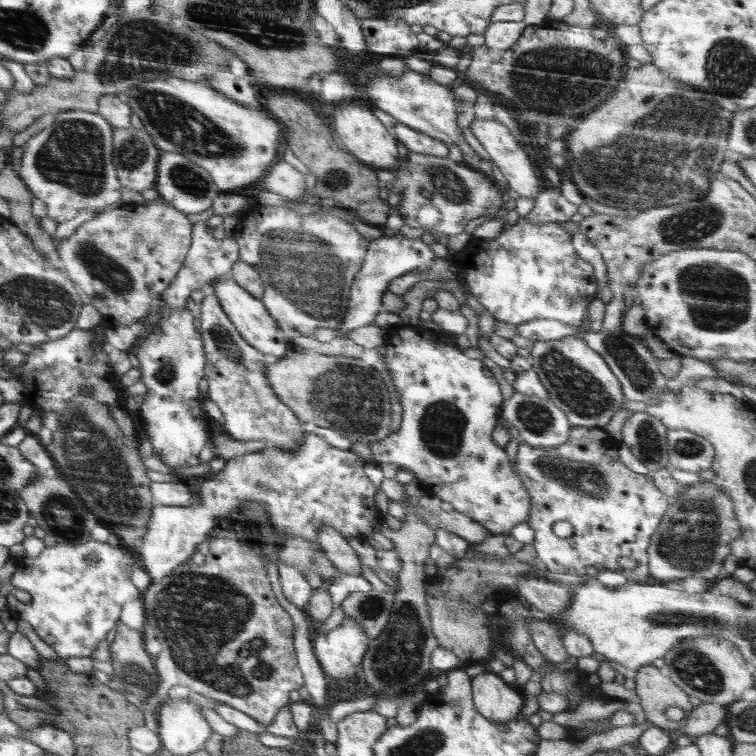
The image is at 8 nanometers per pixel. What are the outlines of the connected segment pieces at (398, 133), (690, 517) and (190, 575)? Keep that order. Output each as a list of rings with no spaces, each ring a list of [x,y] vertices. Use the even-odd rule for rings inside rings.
[[[397,121],[394,125],[392,134],[412,152],[421,155],[432,155],[437,157],[448,157],[448,145],[432,136],[425,135],[423,132],[414,130],[405,124]]]
[[[701,479],[686,490],[681,488],[672,498],[671,506],[647,548],[648,571],[662,581],[682,581],[702,568],[720,572],[722,560],[731,554],[728,544],[731,545],[740,535],[740,523],[735,519],[730,497],[715,484]]]
[[[217,527],[211,538],[208,540],[209,551],[205,555],[206,560],[204,564],[189,565],[184,568],[180,566],[174,568],[172,572],[164,576],[163,579],[153,579],[150,586],[143,592],[142,598],[144,599],[144,614],[146,617],[145,622],[150,624],[154,630],[156,630],[156,638],[160,642],[164,642],[168,646],[168,654],[162,654],[158,656],[154,661],[157,673],[161,676],[161,684],[158,684],[156,692],[152,696],[148,696],[142,704],[143,712],[150,713],[156,712],[159,707],[169,701],[169,688],[174,685],[184,685],[188,687],[192,692],[202,694],[211,700],[229,704],[232,708],[244,711],[248,716],[252,716],[262,725],[272,724],[277,712],[290,702],[290,692],[292,690],[298,690],[304,684],[302,671],[297,667],[295,656],[295,648],[293,645],[294,627],[292,617],[283,609],[283,606],[278,604],[276,597],[271,589],[271,580],[268,578],[268,572],[262,564],[262,560],[258,556],[252,554],[252,550],[244,550],[239,545],[239,541],[234,531],[223,530],[221,527]]]

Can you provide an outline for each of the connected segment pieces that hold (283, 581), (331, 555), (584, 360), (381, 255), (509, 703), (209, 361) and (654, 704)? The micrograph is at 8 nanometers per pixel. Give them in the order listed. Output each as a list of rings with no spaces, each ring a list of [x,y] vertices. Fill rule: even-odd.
[[[278,564],[279,582],[284,596],[299,609],[309,603],[313,590],[303,573],[292,566]]]
[[[323,526],[317,530],[317,541],[323,550],[323,556],[328,558],[328,561],[332,562],[334,568],[338,569],[341,574],[361,575],[362,568],[360,568],[356,551],[335,528]]]
[[[576,335],[565,337],[559,340],[533,342],[530,346],[531,369],[539,376],[540,382],[550,395],[549,399],[564,412],[572,427],[603,428],[621,410],[621,404],[626,401],[621,384],[602,356],[598,352],[594,352],[592,348],[588,348],[582,338],[576,338]]]
[[[385,233],[384,236],[369,241],[362,268],[356,273],[350,292],[348,310],[342,324],[336,329],[338,336],[348,337],[348,333],[356,328],[372,325],[380,313],[382,296],[388,292],[388,286],[398,276],[403,276],[419,268],[426,268],[435,260],[432,247],[421,238],[410,239],[401,234]]]
[[[484,672],[470,678],[474,708],[485,719],[499,725],[512,720],[524,706],[520,694],[494,672]]]
[[[207,286],[204,291],[200,316],[200,335],[206,354],[204,376],[208,381],[210,400],[216,402],[222,411],[224,425],[220,431],[236,440],[265,440],[269,446],[295,451],[308,433],[302,429],[303,422],[294,415],[293,410],[282,403],[269,387],[264,369],[264,364],[270,361],[269,357],[242,340],[212,288]]]
[[[652,664],[640,667],[634,675],[635,693],[639,696],[647,720],[654,726],[670,730],[674,735],[681,731],[695,707],[690,703],[688,694]],[[670,706],[681,708],[685,712],[684,717],[681,720],[668,719],[664,712]]]

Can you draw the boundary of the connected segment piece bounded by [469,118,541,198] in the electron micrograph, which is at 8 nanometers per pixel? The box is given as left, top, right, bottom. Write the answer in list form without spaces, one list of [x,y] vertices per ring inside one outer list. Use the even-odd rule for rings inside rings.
[[[495,118],[492,119],[474,119],[469,125],[469,130],[476,140],[482,144],[484,150],[488,152],[494,164],[498,166],[500,172],[504,175],[509,188],[518,192],[520,197],[536,198],[540,194],[540,179],[534,172],[534,168],[526,155],[526,151],[520,147],[517,138],[511,133],[511,130],[498,122]]]

